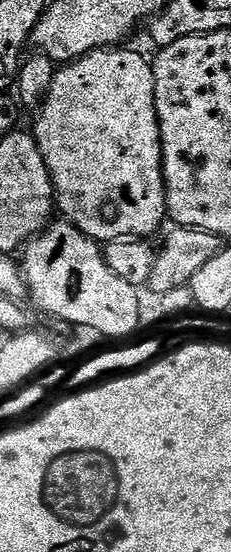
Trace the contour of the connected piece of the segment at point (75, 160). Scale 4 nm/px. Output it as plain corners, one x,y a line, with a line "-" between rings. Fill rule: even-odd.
111,46
108,48
96,48
87,56
79,60
66,62
55,71
52,78
52,86
48,94
42,100
37,109
38,117
34,120
32,135
38,144
40,154
50,171
50,181
54,183
54,199
57,211
63,212
69,223
78,227
79,232
90,236
93,240
105,242
107,240
128,240
131,238
150,238
153,232
162,224
162,219
167,219
166,210
166,183
162,173
162,139
160,138
160,126
156,114
156,102
154,101
154,65
149,59
145,60
138,52
129,52
126,46

